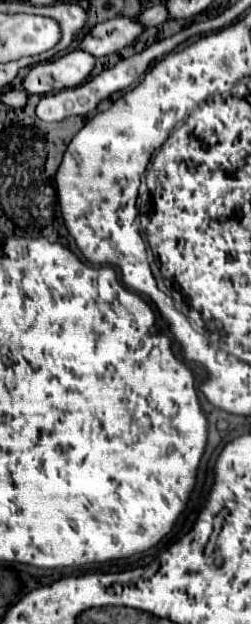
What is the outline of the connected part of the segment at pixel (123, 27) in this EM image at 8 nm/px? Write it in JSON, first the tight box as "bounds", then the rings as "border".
{"bounds":[80,16,146,58],"border":[[[116,16],[114,20],[96,24],[86,34],[80,48],[94,54],[96,58],[102,58],[106,54],[112,54],[112,52],[118,52],[118,50],[130,46],[144,30],[146,30],[146,26],[142,22],[138,22],[138,18]]]}

